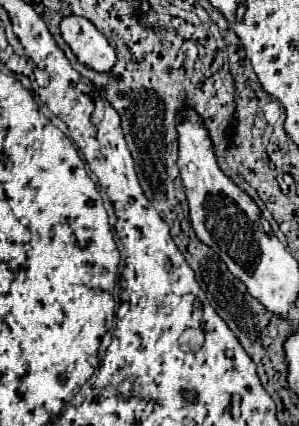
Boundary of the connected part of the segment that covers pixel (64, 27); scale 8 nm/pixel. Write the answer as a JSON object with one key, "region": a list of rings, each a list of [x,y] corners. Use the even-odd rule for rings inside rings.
{"region":[[[64,17],[60,23],[60,31],[76,59],[86,67],[98,73],[108,73],[116,65],[116,53],[112,45],[86,17]]]}

